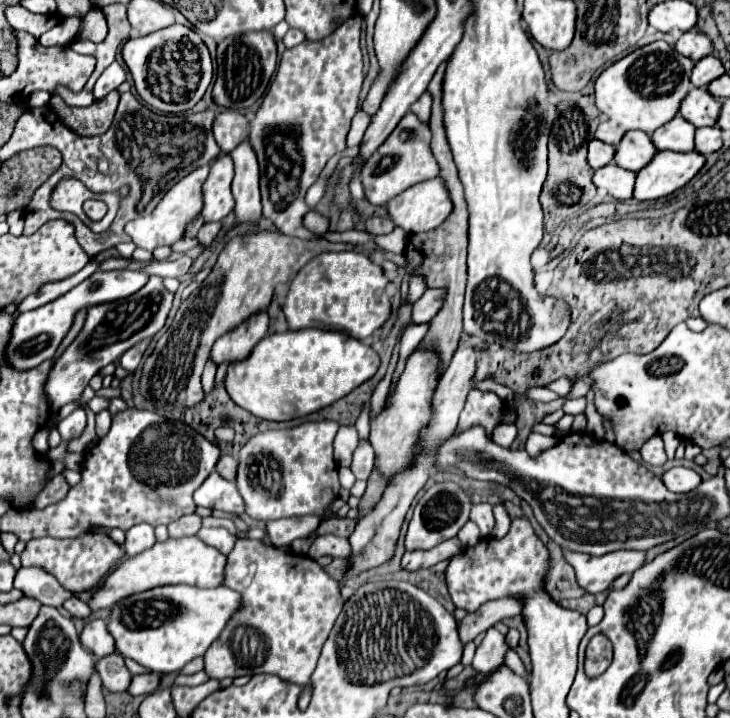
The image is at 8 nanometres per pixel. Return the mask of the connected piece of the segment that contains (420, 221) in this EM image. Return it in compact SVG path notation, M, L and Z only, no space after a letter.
M442 176L410 186L388 202L392 222L408 234L428 232L442 226L452 214L452 208L454 206Z

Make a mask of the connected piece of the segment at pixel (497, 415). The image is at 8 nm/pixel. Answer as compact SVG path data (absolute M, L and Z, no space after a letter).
M472 388L466 398L466 406L460 414L456 434L462 434L472 426L482 426L486 430L486 436L492 438L494 428L502 424L504 410L506 410L506 402L498 394Z

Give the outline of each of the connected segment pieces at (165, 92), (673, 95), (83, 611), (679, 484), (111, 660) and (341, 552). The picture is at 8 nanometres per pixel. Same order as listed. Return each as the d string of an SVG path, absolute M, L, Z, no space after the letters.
M172 24L142 38L130 38L122 58L132 72L140 98L160 112L186 112L196 106L212 82L212 58L202 38L188 26Z
M664 40L638 48L608 66L596 80L596 106L600 110L600 126L596 130L596 139L618 146L620 138L630 130L654 134L660 126L664 126L678 114L680 104L692 86L692 68L694 62L678 54Z
M70 598L64 602L64 608L74 616L74 618L88 618L90 616L90 608L86 602L82 602L80 598Z
M676 466L676 468L670 468L664 476L662 476L664 484L668 490L672 492L692 492L694 488L700 486L702 478L696 470L692 468L684 468L684 466Z
M118 652L102 658L98 662L96 670L102 678L104 688L108 688L110 692L128 692L130 682L132 682L132 674L128 672L124 658Z
M332 534L319 536L311 545L308 555L317 560L324 555L333 558L348 557L351 554L349 540Z

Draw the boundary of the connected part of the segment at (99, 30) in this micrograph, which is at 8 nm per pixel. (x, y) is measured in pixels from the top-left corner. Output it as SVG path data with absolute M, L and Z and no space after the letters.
M92 8L84 18L82 18L82 24L80 24L80 30L78 30L78 38L80 40L90 40L90 42L102 42L106 38L106 20L104 20L104 14L100 14L100 8Z

